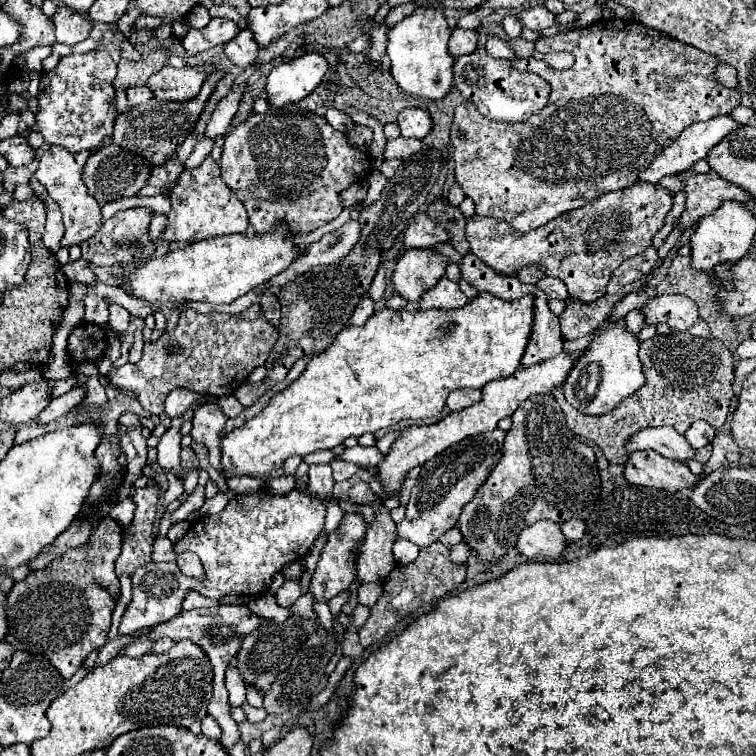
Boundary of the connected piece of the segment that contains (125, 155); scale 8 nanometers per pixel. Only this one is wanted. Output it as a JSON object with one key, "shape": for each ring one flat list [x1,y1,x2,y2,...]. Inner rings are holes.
{"shape":[[111,144,89,156,83,168,83,182,87,184,89,194,103,206,111,200,139,194,141,188,147,184,151,170,153,170,153,164,149,164,149,160,145,160,143,156,137,156,125,148,119,148,117,144]]}

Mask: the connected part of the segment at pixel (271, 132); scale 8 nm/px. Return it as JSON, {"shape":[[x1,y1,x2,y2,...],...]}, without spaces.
{"shape":[[275,108,249,116,243,124,225,136,219,166,225,184,245,204,249,222,257,234,273,232,281,222,285,222,293,234,307,234,325,226,341,214,343,208,339,192,367,176,371,170,371,160,367,152,353,148,343,132,333,130,323,116,299,108]]}

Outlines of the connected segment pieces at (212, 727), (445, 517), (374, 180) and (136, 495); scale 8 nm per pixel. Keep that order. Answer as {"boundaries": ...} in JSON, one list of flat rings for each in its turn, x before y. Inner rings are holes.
{"boundaries":[[[207,716,207,718,201,722,201,728,203,728,203,736,213,738,213,740,219,740,219,738,221,738,221,728,219,728,219,724,217,724,211,716]],[[473,436,465,438,459,444,451,446,445,454,447,458,439,460,431,458,417,478,417,486,411,490,411,498,407,504,407,518,397,524,399,538,405,538,421,548,433,544,439,540,441,534,455,528,459,514,463,506,473,500,477,494,477,488,485,484,489,472,497,466,497,460,501,460,501,442,495,442,493,436]],[[375,171,368,177,367,181,369,185,367,196,362,204,365,203,367,206,369,206,380,198,380,192,383,190,389,180,379,171]],[[149,484,131,494,135,502,135,518,129,528,123,530,123,546,119,560,115,562,117,578,121,574,131,576,137,568,151,560,151,544,155,538,153,526,159,504,159,484]]]}

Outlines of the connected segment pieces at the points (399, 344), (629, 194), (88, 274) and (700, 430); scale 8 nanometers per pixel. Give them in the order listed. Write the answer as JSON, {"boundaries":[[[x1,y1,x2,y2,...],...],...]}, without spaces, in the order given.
{"boundaries":[[[481,292,459,310,381,310,363,326,341,330,331,348,313,356,305,372,283,392,275,394,265,410,251,418,245,426,227,434,221,454,223,470,233,476,269,474,293,456,313,454,317,450,335,448,349,436,375,434,401,420,435,418,445,406,449,392,457,388,483,388,491,380,511,376,525,352,533,328,533,294,517,300,501,300,489,292]],[[637,182,621,192,603,194,601,198,585,204,585,208,565,212,527,234,517,234,509,228,509,224,481,216,467,220,465,234,471,244,471,252,493,270,513,276,529,264,543,264,549,276,565,282,571,298,591,304,605,294,609,276,615,268,651,246,651,240,661,230,671,206,671,190]],[[83,258,65,264,61,270,63,270,63,274,65,274,65,278,67,278,69,282,75,280,75,282,85,282,85,284,89,284,89,282,97,280,97,278,93,276,93,272,89,270,87,260,83,260]],[[697,420,697,422,693,422,691,426,689,426,689,430,685,432,685,438,689,440,689,444,693,446,693,448,703,448,703,446,707,446,711,440,713,440,713,436,715,436,715,430,711,428,711,424,707,424,705,420]]]}

